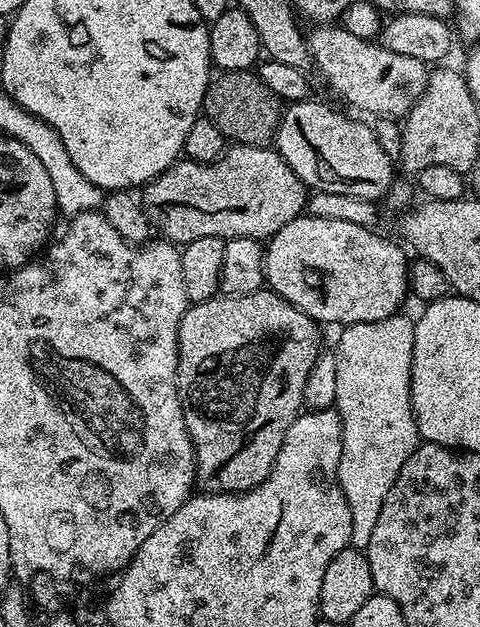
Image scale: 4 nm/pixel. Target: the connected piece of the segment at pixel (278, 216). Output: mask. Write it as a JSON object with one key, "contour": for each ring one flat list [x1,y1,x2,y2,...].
{"contour":[[232,144,224,148,223,154,210,165,190,159,180,159,142,186,141,204,146,209,152,226,159,229,164,238,172,243,186,243,206,237,253,237,269,239,285,223,304,216,309,196,308,186,285,163,285,159,274,148,262,145]]}

